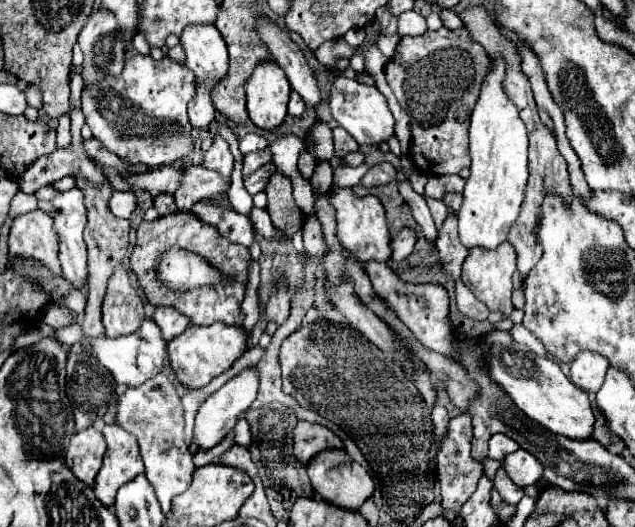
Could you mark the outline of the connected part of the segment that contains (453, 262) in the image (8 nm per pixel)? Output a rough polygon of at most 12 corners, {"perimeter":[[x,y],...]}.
{"perimeter":[[457,214],[439,230],[443,272],[457,282],[467,248],[457,236]]}

